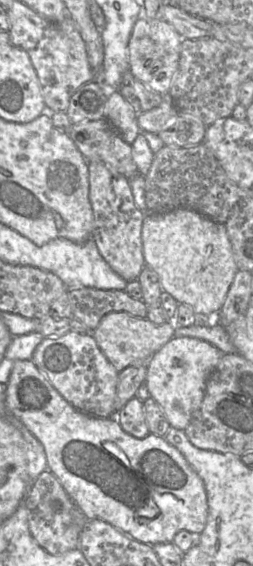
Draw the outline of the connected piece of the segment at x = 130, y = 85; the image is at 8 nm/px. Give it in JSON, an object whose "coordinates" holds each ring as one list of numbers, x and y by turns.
{"coordinates":[[129,70,124,73,118,92,132,106,137,115,157,107,162,101,161,94,138,81]]}

